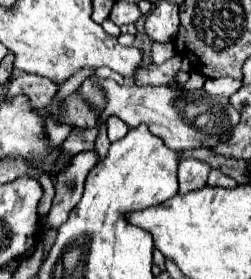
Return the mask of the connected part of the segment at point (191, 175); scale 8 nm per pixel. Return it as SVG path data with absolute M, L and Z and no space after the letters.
M182 158L178 164L178 194L188 194L206 186L210 166L196 158Z

